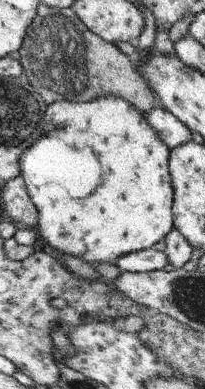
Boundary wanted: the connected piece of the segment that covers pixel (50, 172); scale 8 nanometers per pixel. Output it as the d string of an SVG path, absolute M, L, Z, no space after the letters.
M103 96L95 98L89 102L70 102L69 100L57 100L46 106L42 111L42 132L38 138L30 143L27 149L21 152L18 159L20 176L24 181L26 192L37 210L36 227L39 235L40 247L51 246L57 251L71 254L83 259L91 265L93 262L108 261L113 263L115 258L132 251L139 251L151 247L157 240L167 235L172 228L171 206L172 206L172 187L168 175L168 153L169 149L159 139L159 136L150 128L145 114L137 111L128 101L119 96Z

